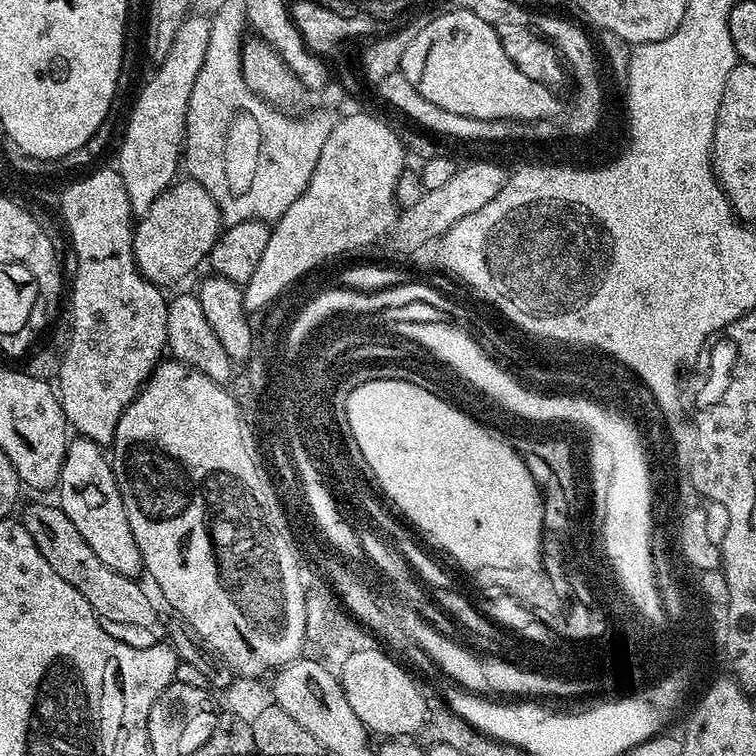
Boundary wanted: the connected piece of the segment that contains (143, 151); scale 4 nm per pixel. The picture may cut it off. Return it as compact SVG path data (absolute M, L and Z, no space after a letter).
M189 14L178 28L178 38L170 46L170 54L159 61L156 73L144 84L144 89L136 96L136 105L132 108L132 117L124 128L124 137L120 140L120 164L118 171L122 182L126 182L126 194L130 198L133 213L143 214L150 210L151 204L177 179L176 167L181 167L182 153L185 151L185 132L187 130L187 108L190 102L194 82L206 59L206 46L210 43L212 21L207 15Z

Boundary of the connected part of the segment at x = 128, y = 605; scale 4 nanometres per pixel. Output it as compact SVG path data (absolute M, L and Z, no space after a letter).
M55 503L32 504L22 515L22 523L34 538L34 546L38 546L38 554L50 562L50 570L58 574L58 578L66 578L82 598L94 610L100 619L102 630L110 634L118 642L135 648L149 648L155 644L163 644L166 640L166 620L156 613L152 600L136 585L131 576L118 574L118 570L110 570L94 550L90 550L86 538L78 534L78 529L70 518Z

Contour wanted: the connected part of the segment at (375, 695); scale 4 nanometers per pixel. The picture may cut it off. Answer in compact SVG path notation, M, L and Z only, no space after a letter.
M368 647L350 658L338 668L340 685L346 694L346 702L354 709L354 714L362 718L369 733L376 732L380 738L412 738L423 729L429 719L428 704L420 693L418 685L412 681L413 673L395 664L382 649Z

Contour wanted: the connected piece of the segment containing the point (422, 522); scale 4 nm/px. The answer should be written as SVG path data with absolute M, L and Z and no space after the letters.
M408 380L368 381L358 386L354 394L348 396L346 402L346 417L349 419L350 431L358 442L358 450L362 450L362 458L370 466L370 470L380 472L380 480L388 488L388 492L396 495L396 500L404 503L404 509L399 512L403 519L412 523L411 527L422 531L429 541L433 540L448 556L453 556L464 568L478 570L482 566L505 566L510 564L537 567L542 560L542 537L544 534L544 506L541 503L542 493L536 485L536 480L530 474L528 465L513 445L492 440L492 436L484 436L485 431L476 428L476 418L459 412L452 404L447 404L440 396L435 396L425 385L416 385Z

